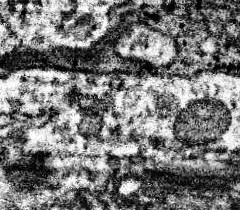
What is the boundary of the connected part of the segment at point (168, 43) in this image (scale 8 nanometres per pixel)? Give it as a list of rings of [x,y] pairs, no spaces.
[[[145,22],[129,24],[115,40],[115,52],[127,60],[147,62],[153,68],[169,66],[177,58],[177,44],[171,36],[153,30]]]

